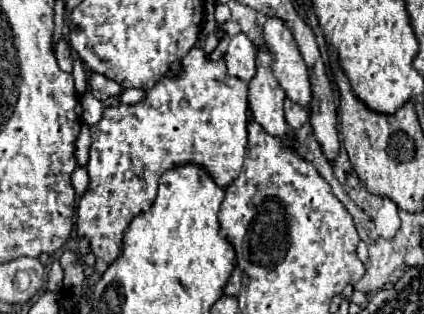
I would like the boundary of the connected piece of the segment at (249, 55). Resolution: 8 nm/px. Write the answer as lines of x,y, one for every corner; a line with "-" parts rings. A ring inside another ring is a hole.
240,32
230,38
224,62
228,68
228,76
236,76
244,82
250,82
256,74
256,46
246,34

